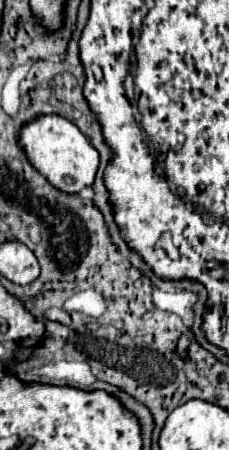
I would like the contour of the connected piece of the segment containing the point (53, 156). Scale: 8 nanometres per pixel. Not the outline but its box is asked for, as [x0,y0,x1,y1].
[18,115,100,193]

